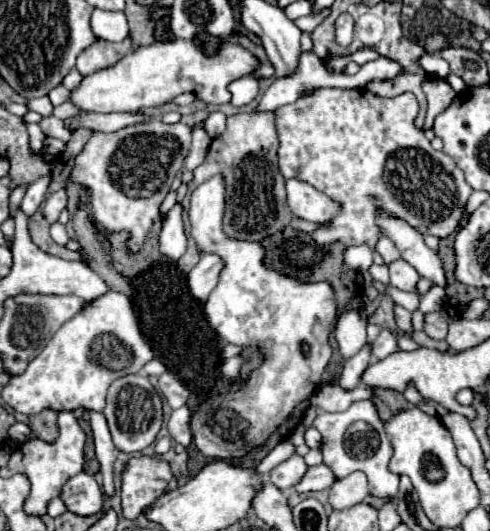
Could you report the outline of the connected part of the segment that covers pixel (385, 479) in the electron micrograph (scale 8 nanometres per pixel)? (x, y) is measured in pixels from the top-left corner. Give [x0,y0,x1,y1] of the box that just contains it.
[312,401,400,501]

